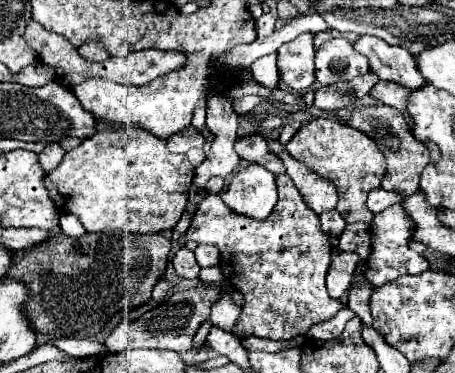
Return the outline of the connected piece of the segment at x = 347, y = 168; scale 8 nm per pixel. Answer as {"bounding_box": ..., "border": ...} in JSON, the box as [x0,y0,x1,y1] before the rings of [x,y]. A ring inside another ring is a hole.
{"bounding_box":[286,119,386,223],"border":[[[312,119],[296,131],[296,135],[288,141],[286,149],[294,159],[304,163],[310,171],[334,183],[334,187],[338,189],[336,209],[340,213],[348,213],[346,221],[350,223],[368,221],[370,213],[364,207],[366,195],[372,189],[380,187],[386,173],[384,155],[368,135],[360,133],[358,129],[346,123],[338,123],[330,119]]]}

